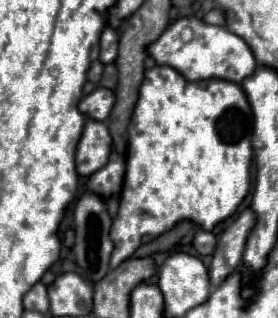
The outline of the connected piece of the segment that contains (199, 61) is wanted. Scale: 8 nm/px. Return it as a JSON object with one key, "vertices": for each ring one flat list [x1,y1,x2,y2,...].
{"vertices":[[195,16,175,20,161,34,161,38,149,46,149,52,157,64,167,64,167,66,175,68,187,80,221,78,221,80,241,84,257,68,255,56,241,36,229,32,225,26,205,24,203,20,199,20]]}

